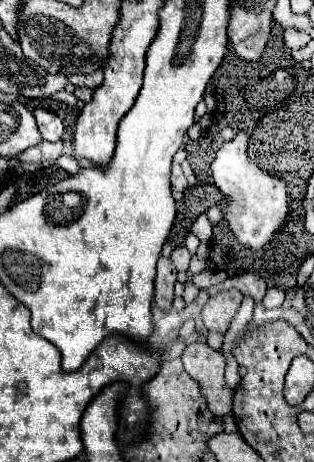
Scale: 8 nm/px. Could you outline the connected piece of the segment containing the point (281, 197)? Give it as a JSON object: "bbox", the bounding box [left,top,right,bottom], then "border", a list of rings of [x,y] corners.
{"bbox":[210,141,292,251],"border":[[[238,141],[224,143],[216,151],[216,159],[212,161],[210,171],[216,187],[230,199],[230,205],[226,205],[222,213],[236,239],[252,251],[262,249],[272,241],[272,233],[284,225],[284,221],[290,217],[288,213],[292,211],[290,197],[284,193],[284,181],[280,181],[280,177],[272,177],[272,173],[264,173],[264,169],[252,163],[244,153],[244,145]]]}

